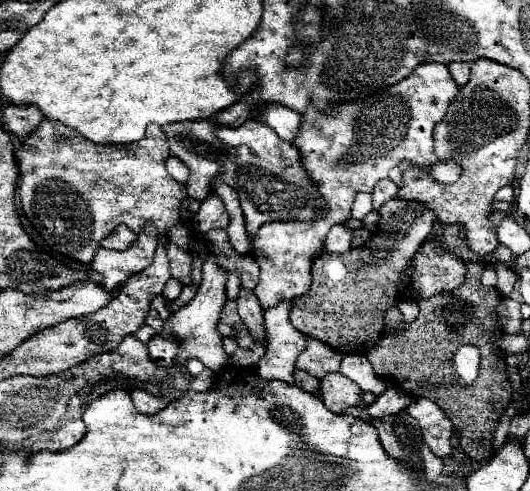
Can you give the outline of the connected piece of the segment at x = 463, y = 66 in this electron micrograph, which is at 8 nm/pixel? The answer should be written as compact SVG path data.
M450 63L448 65L450 73L452 73L452 79L456 81L458 87L464 87L468 77L470 77L470 65L468 63Z

